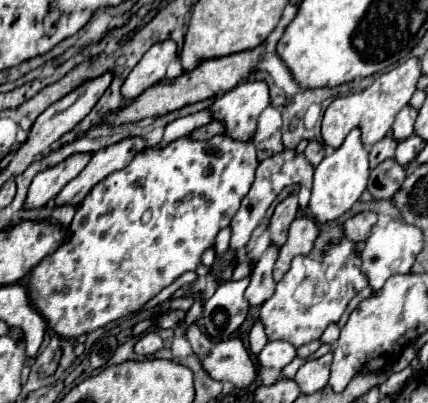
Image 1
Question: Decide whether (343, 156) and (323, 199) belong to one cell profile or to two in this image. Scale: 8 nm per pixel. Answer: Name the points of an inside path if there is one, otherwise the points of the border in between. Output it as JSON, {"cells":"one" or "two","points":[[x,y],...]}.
{"cells":"one","points":[[326,189]]}

